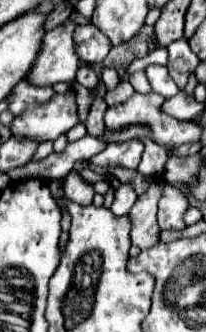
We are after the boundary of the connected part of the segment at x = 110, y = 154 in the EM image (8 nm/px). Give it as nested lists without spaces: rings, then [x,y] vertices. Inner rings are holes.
[[[138,138],[120,142],[120,144],[108,144],[104,152],[100,152],[98,156],[94,156],[90,162],[106,168],[108,164],[120,164],[124,168],[136,170],[136,166],[140,164],[140,156],[144,152],[144,144]]]

